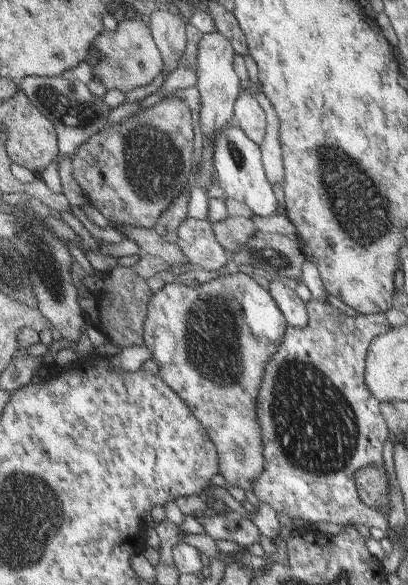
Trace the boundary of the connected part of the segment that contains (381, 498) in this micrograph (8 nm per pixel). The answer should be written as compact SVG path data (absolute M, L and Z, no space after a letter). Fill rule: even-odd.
M370 465L357 472L354 477L357 483L358 497L371 508L376 508L386 515L389 507L389 481L383 466Z

